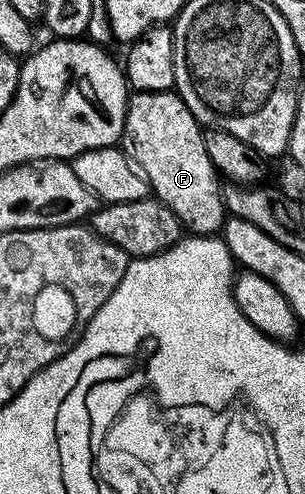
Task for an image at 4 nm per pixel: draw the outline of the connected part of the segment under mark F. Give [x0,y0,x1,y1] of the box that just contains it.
[123,90,227,236]

